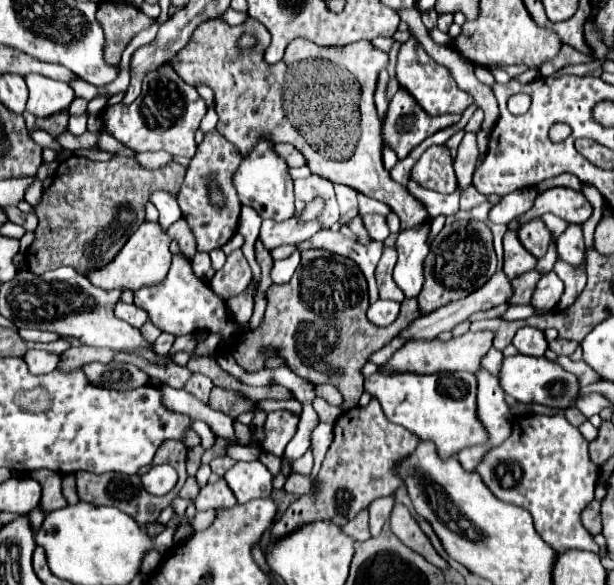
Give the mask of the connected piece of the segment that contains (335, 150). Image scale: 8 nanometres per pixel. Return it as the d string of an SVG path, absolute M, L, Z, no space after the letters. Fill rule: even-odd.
M252 17L236 27L210 19L196 27L188 45L180 49L176 57L168 61L168 65L188 85L208 85L214 91L214 109L220 117L216 129L232 145L236 145L242 155L254 147L254 141L258 141L262 133L266 133L266 137L270 137L274 143L292 143L306 157L306 165L312 169L312 173L332 183L354 187L358 193L390 205L390 209L400 217L402 229L410 229L418 223L422 225L422 221L428 217L424 205L416 201L406 187L392 181L390 173L382 165L382 121L374 105L374 91L380 69L388 65L388 53L376 49L370 41L356 41L344 47L320 47L312 41L296 39L288 45L282 61L266 65L262 61L264 37L268 37L266 27ZM244 33L256 37L254 47L242 49L238 45L238 39Z

